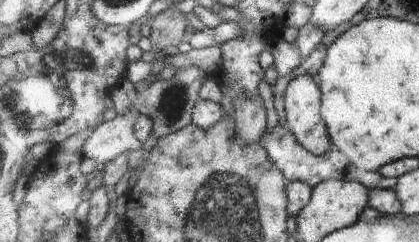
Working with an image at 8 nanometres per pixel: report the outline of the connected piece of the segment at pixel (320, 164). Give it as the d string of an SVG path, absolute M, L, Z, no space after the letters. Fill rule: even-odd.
M279 124L273 129L267 129L262 143L267 147L272 161L284 172L289 181L301 181L310 184L313 188L327 180L354 180L363 183L369 188L396 190L399 186L398 178L385 177L382 173L360 169L343 151L334 148L326 154L316 155L308 151L288 124Z

